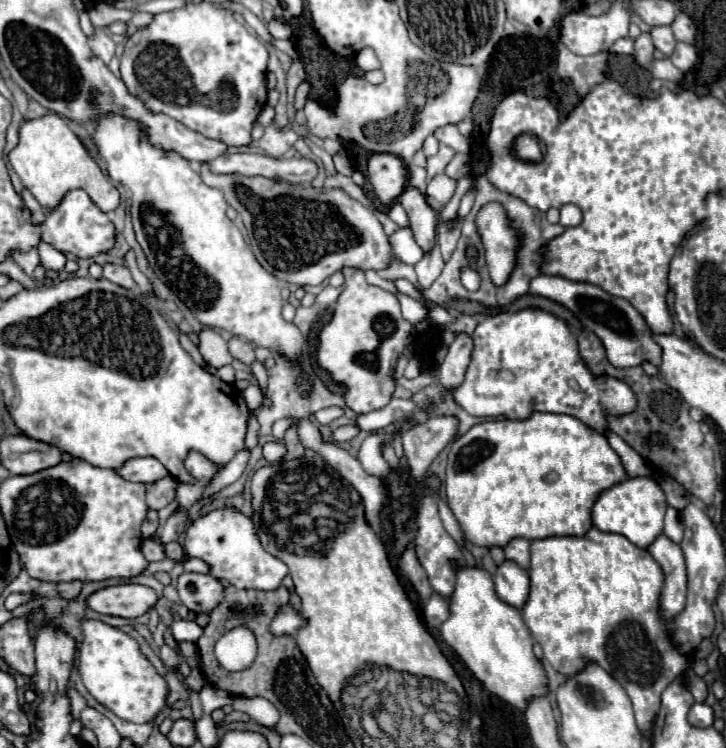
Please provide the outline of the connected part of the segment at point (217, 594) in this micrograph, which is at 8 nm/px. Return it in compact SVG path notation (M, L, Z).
M182 573L178 579L180 601L194 613L210 613L222 601L222 583L212 575Z

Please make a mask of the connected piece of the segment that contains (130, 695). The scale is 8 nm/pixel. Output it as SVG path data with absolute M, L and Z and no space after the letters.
M86 619L82 625L84 639L78 653L78 673L88 693L120 719L132 723L152 721L166 705L168 687L164 677L160 677L152 663L140 653L138 643L120 629L94 619Z

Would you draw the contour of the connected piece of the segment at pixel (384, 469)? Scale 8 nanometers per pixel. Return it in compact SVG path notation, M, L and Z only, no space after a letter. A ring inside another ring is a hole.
M372 433L364 439L364 443L360 447L360 453L358 453L358 461L362 463L362 467L368 475L376 475L376 477L386 477L388 475L390 467L382 457L382 441L390 439L390 437L392 437L392 433L390 435L388 433L386 435L374 435Z

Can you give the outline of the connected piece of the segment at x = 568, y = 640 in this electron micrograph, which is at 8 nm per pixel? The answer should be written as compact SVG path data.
M592 527L584 537L546 537L530 543L530 597L522 607L522 619L532 637L542 645L544 659L562 675L582 671L586 661L602 665L628 691L640 731L652 729L664 689L684 673L690 663L666 639L658 619L658 597L664 583L660 565L646 549L636 547L624 535L604 533Z

